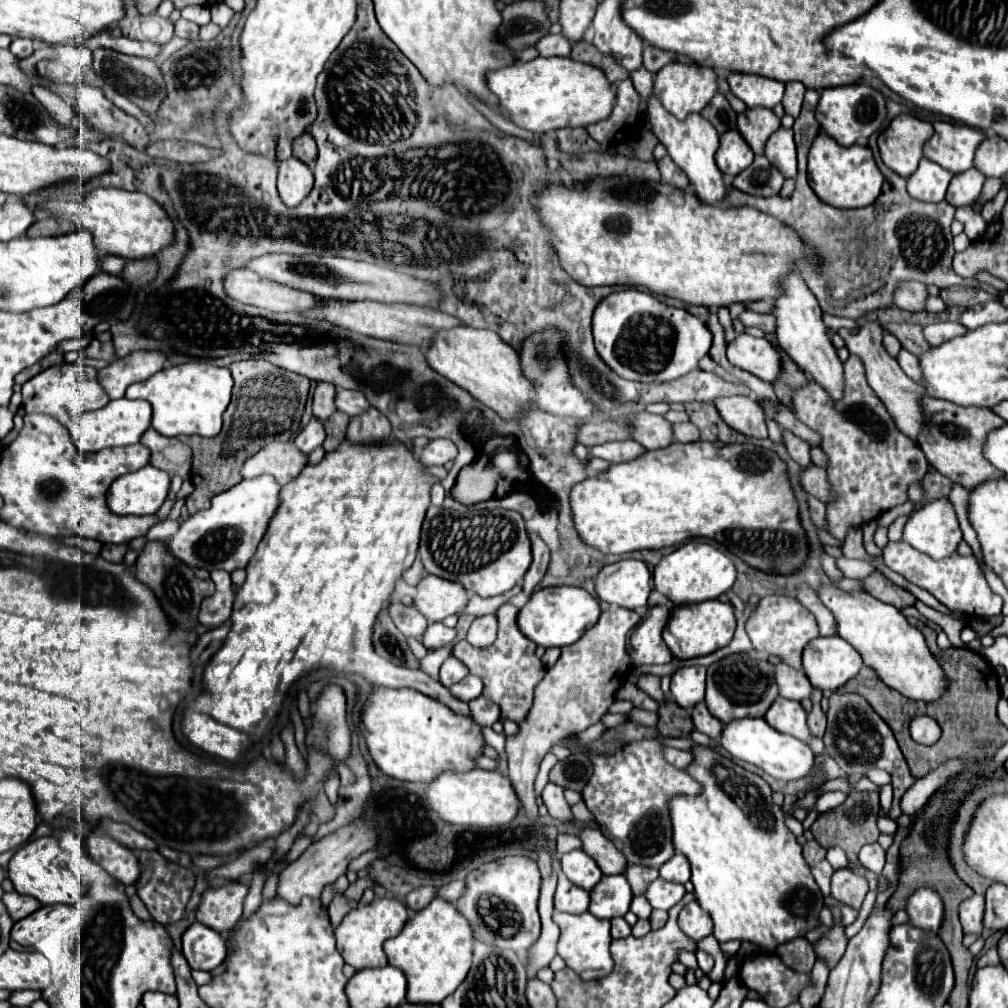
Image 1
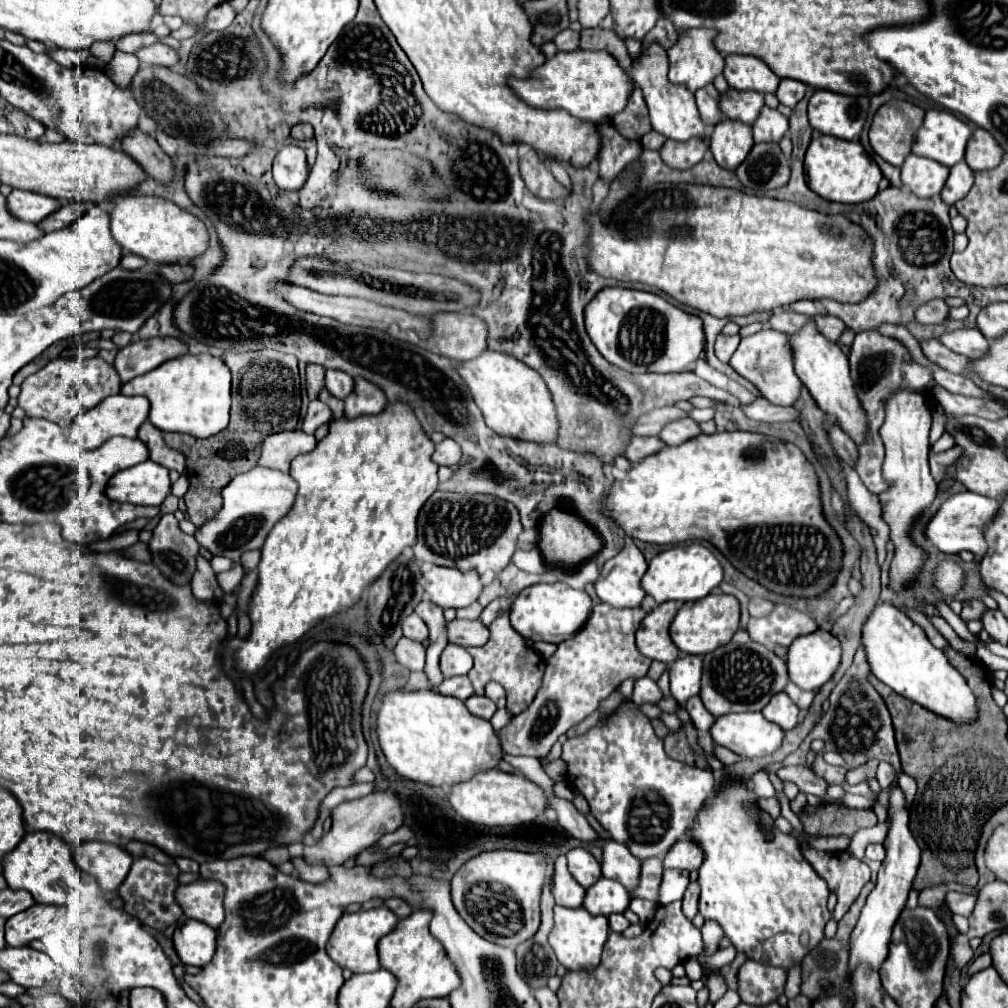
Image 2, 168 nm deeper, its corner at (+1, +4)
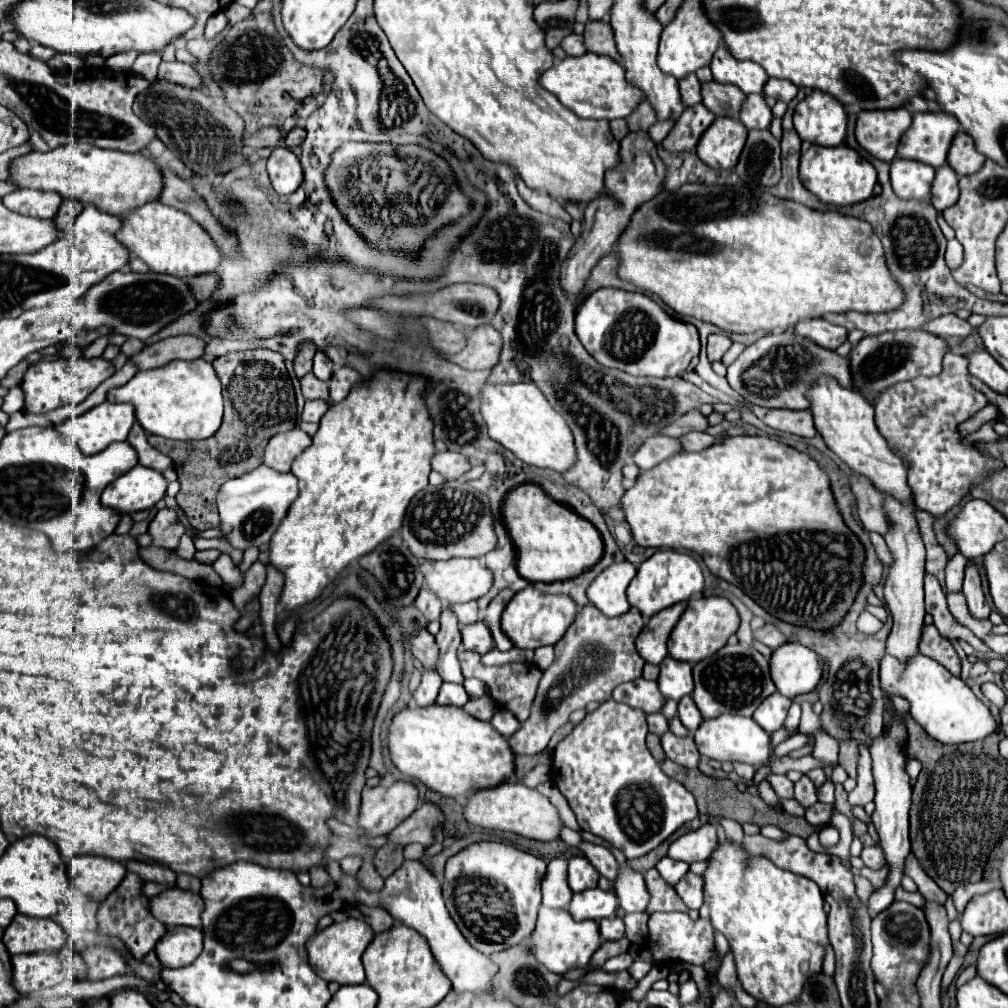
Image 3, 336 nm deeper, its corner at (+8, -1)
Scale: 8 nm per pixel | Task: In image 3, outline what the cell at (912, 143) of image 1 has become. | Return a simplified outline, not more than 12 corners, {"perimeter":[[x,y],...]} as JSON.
{"perimeter":[[907,108],[861,110],[855,138],[891,162],[911,126]]}

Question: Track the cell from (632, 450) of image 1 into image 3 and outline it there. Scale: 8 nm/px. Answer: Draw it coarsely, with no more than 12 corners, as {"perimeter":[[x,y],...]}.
{"perimeter":[[651,436],[635,452],[633,462],[651,470],[683,452],[679,438]]}

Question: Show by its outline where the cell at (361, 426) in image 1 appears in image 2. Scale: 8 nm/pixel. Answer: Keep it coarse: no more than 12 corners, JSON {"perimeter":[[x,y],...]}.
{"perimeter":[[356,379],[346,417],[382,413],[388,399],[382,389]]}

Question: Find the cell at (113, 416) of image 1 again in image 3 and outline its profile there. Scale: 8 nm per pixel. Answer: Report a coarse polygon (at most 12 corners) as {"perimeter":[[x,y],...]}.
{"perimeter":[[103,402],[55,426],[97,454],[127,440],[131,404]]}

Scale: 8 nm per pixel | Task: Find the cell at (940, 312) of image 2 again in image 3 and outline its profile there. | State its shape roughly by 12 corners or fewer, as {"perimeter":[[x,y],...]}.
{"perimeter":[[955,314],[925,324],[923,330],[937,336],[965,336],[977,332]]}

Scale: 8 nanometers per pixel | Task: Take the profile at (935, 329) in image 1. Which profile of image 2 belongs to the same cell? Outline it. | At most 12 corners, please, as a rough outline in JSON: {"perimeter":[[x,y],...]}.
{"perimeter":[[978,329],[946,331],[938,339],[966,357],[986,351],[988,339]]}

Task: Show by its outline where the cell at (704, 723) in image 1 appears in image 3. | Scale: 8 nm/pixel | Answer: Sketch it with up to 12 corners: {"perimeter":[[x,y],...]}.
{"perimeter":[[691,696],[679,700],[679,718],[689,732],[703,722]]}

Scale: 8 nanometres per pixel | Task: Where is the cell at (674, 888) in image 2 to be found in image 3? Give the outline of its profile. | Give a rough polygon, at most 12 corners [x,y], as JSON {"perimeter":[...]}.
{"perimeter":[[665,856],[657,870],[669,884],[687,874],[689,864]]}

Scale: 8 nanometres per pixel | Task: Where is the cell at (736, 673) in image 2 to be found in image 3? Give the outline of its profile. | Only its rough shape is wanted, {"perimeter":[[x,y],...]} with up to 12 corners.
{"perimeter":[[755,648],[693,666],[703,718],[751,716],[777,688]]}

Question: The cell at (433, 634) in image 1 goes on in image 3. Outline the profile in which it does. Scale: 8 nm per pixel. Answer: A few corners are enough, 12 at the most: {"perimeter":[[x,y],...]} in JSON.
{"perimeter":[[483,622],[465,626],[463,648],[487,654],[495,648]]}

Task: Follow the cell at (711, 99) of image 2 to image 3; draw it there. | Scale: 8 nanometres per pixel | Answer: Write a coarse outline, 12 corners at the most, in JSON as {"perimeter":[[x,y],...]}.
{"perimeter":[[693,72],[679,80],[685,106],[701,102],[701,84]]}

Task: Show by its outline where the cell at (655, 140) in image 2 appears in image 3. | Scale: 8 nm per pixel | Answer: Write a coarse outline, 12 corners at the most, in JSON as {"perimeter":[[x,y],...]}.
{"perimeter":[[659,120],[649,128],[651,138],[659,144],[673,128],[675,120]]}

